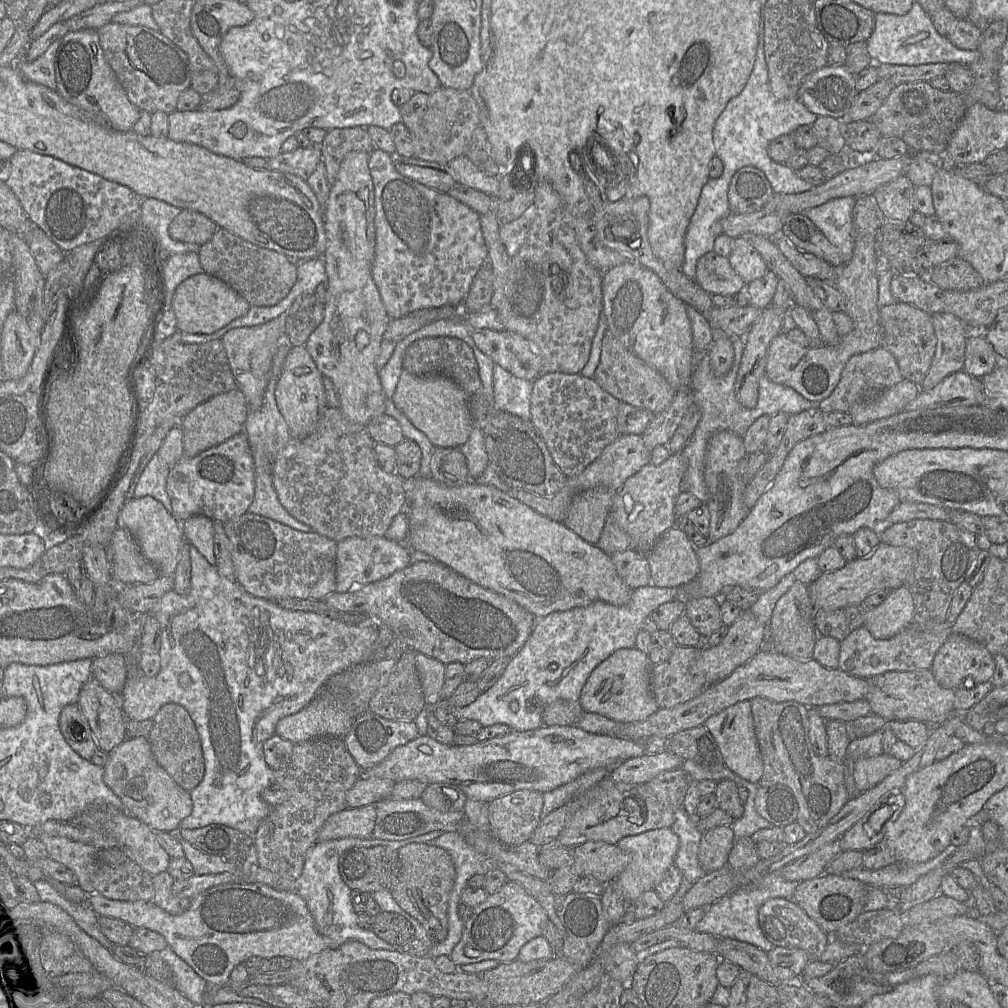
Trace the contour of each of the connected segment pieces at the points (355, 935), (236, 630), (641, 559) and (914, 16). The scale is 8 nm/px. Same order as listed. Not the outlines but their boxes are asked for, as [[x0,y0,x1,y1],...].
[[296,831,444,950],[116,544,379,836],[610,550,650,590],[866,1,979,66]]

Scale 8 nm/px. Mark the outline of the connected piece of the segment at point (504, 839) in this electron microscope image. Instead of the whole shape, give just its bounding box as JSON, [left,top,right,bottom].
[488,790,543,846]

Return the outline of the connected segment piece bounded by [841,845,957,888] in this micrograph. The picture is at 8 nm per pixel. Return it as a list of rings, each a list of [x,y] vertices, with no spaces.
[[[949,845],[934,858],[917,864],[893,863],[877,870],[867,870],[862,867],[844,871],[844,877],[859,880],[869,888],[911,886],[921,876],[940,867],[957,847]]]

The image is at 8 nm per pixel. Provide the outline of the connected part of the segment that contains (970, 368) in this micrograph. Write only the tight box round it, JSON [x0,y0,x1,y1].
[963,335,1001,378]

